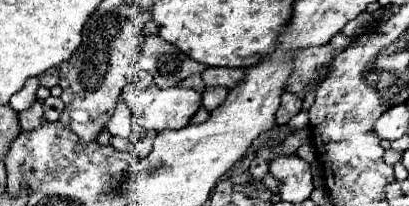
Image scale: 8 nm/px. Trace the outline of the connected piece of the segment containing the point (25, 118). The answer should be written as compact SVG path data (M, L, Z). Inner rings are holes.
M37 100L29 110L19 112L19 122L21 122L21 128L23 130L35 130L37 126L41 126L45 122L41 100Z

